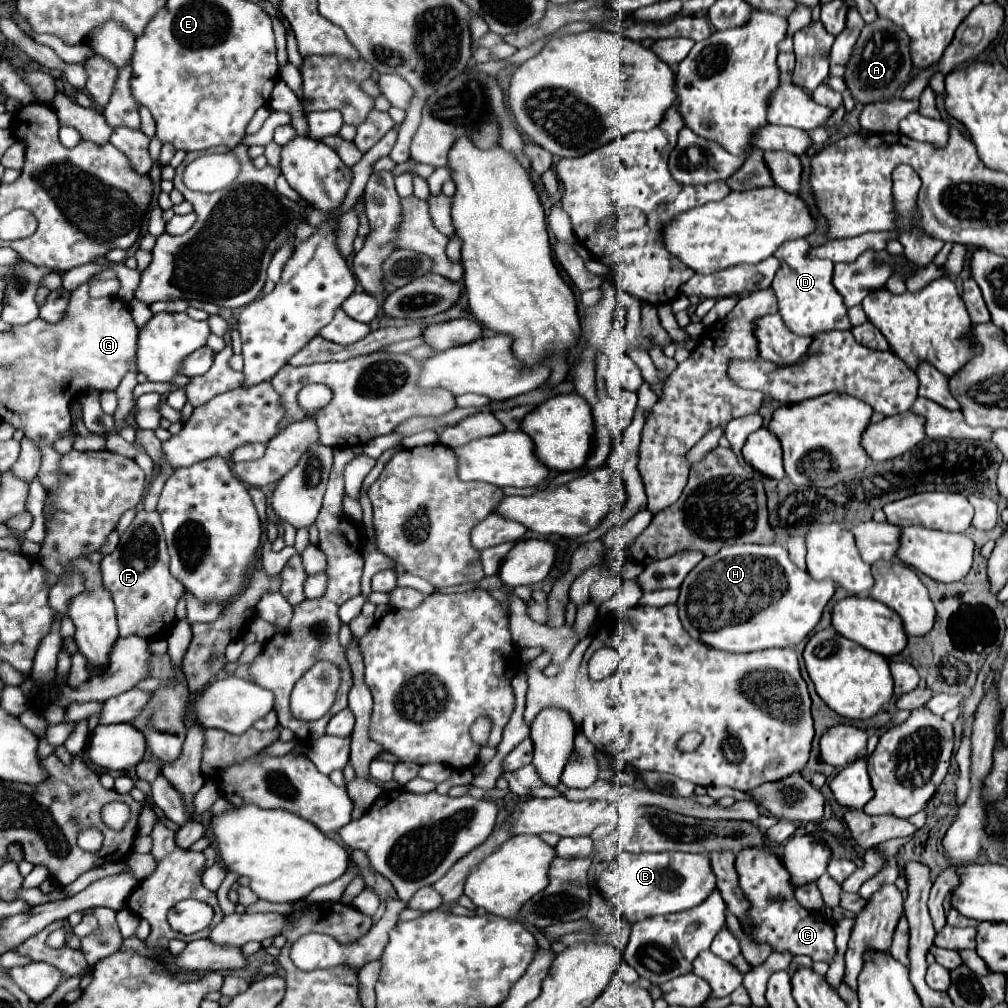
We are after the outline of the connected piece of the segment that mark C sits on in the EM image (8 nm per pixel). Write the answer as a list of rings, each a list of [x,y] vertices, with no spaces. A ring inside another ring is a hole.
[[[747,848],[745,852],[737,852],[735,870],[739,876],[739,888],[743,896],[749,900],[747,910],[747,928],[743,928],[745,936],[755,942],[767,942],[773,952],[789,952],[793,956],[811,956],[813,962],[827,962],[831,964],[837,948],[835,948],[835,930],[833,926],[821,918],[821,912],[803,908],[795,898],[795,884],[791,882],[789,872],[779,864],[775,856],[761,852],[759,848]],[[775,896],[781,896],[781,902],[773,902]]]

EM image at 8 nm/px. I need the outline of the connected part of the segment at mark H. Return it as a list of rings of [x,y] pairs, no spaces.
[[[731,544],[719,554],[701,560],[687,574],[679,590],[679,618],[693,640],[725,652],[755,652],[797,646],[821,620],[823,608],[835,592],[835,584],[831,580],[813,580],[793,564],[787,548],[779,544]]]

